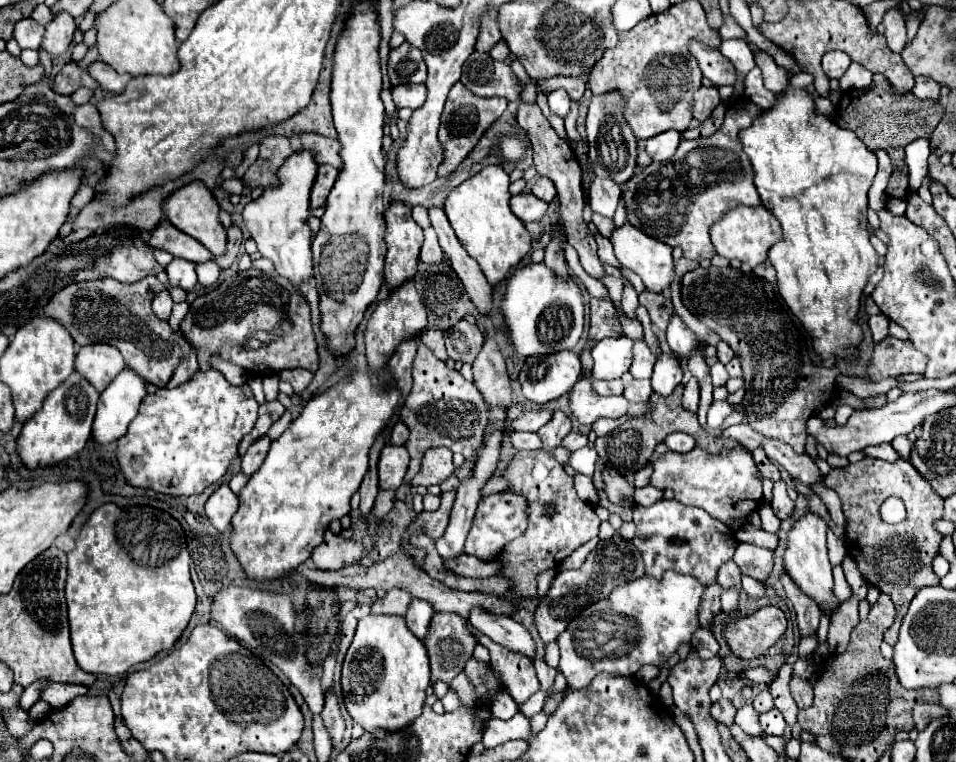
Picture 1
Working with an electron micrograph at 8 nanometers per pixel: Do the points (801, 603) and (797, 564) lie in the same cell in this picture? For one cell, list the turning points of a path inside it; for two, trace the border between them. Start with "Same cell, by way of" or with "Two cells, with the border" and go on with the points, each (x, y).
Two cells, with the border (783, 568), (786, 569), (787, 574), (794, 580), (794, 583), (799, 586), (800, 591), (810, 596), (810, 599), (815, 600), (820, 609)

